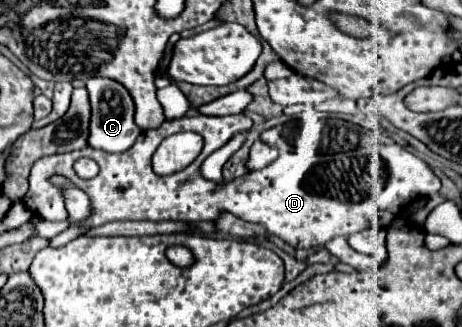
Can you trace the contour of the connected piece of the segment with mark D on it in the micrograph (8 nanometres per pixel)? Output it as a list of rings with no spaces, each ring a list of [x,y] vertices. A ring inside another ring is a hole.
[[[185,115],[181,119],[165,121],[159,129],[143,131],[135,145],[125,153],[105,153],[101,149],[81,149],[61,155],[41,157],[29,175],[29,191],[23,203],[47,221],[65,221],[65,197],[63,189],[55,187],[49,179],[53,175],[67,177],[75,187],[83,189],[93,205],[93,215],[81,223],[99,227],[107,221],[217,221],[221,213],[233,213],[235,217],[251,223],[261,223],[269,233],[285,239],[295,249],[309,249],[325,245],[337,235],[353,235],[367,227],[389,227],[393,219],[415,199],[427,197],[441,189],[439,177],[429,169],[425,161],[405,151],[401,145],[371,145],[333,155],[301,155],[283,153],[275,165],[263,167],[259,173],[245,173],[231,183],[213,183],[199,175],[199,167],[213,151],[221,149],[233,135],[247,131],[253,121],[247,115]],[[179,131],[193,131],[205,139],[201,155],[175,175],[159,177],[151,167],[151,157],[159,143]],[[79,157],[93,157],[99,165],[99,175],[93,179],[81,179],[73,171],[73,163]]]

